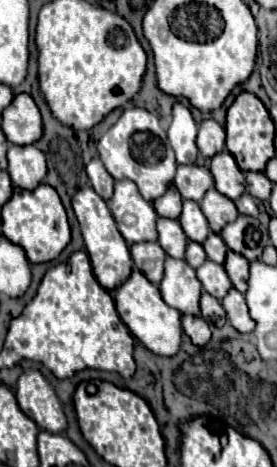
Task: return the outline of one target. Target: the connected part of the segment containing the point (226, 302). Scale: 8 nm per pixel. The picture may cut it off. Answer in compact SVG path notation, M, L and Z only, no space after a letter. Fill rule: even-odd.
M232 288L226 298L222 300L222 306L228 314L228 320L238 332L252 332L254 330L254 320L248 314L248 306L244 300L244 294L240 294L236 288Z

